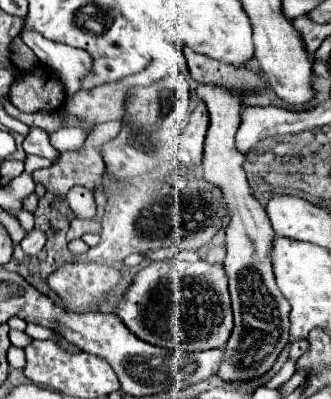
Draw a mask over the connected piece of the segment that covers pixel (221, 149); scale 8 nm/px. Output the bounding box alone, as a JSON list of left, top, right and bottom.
[197,85,289,381]

